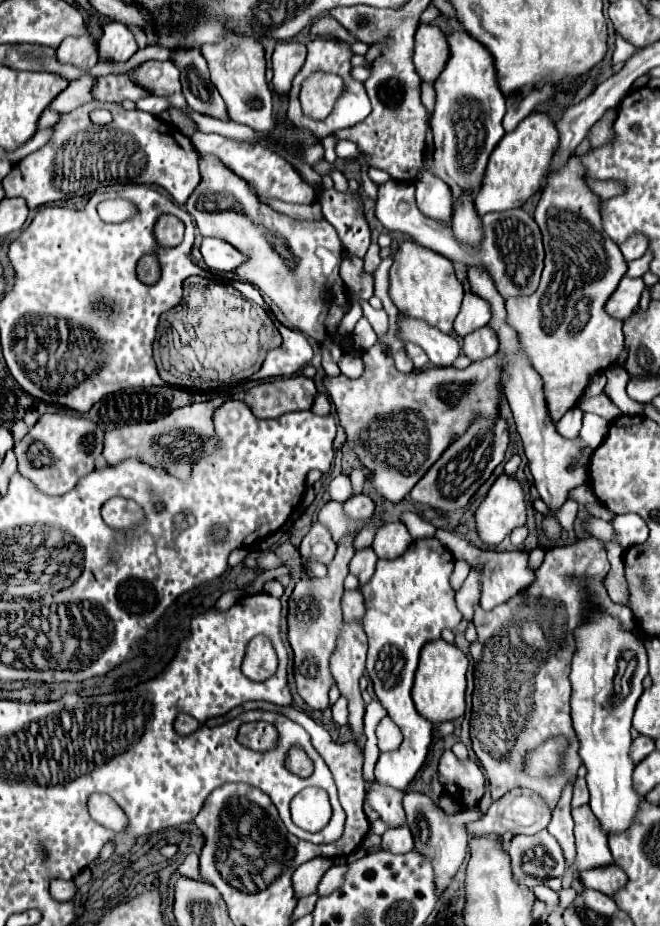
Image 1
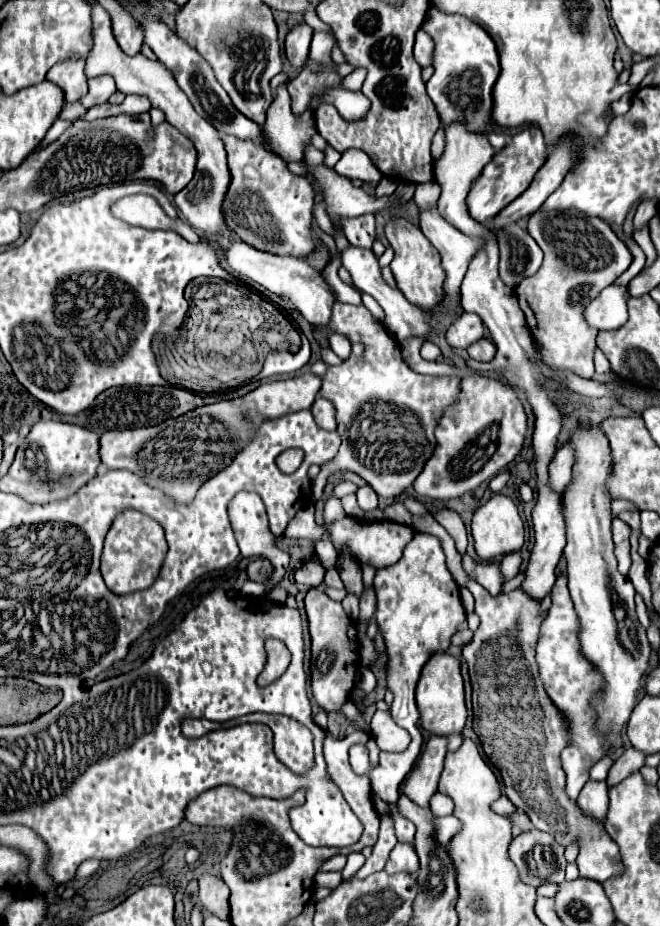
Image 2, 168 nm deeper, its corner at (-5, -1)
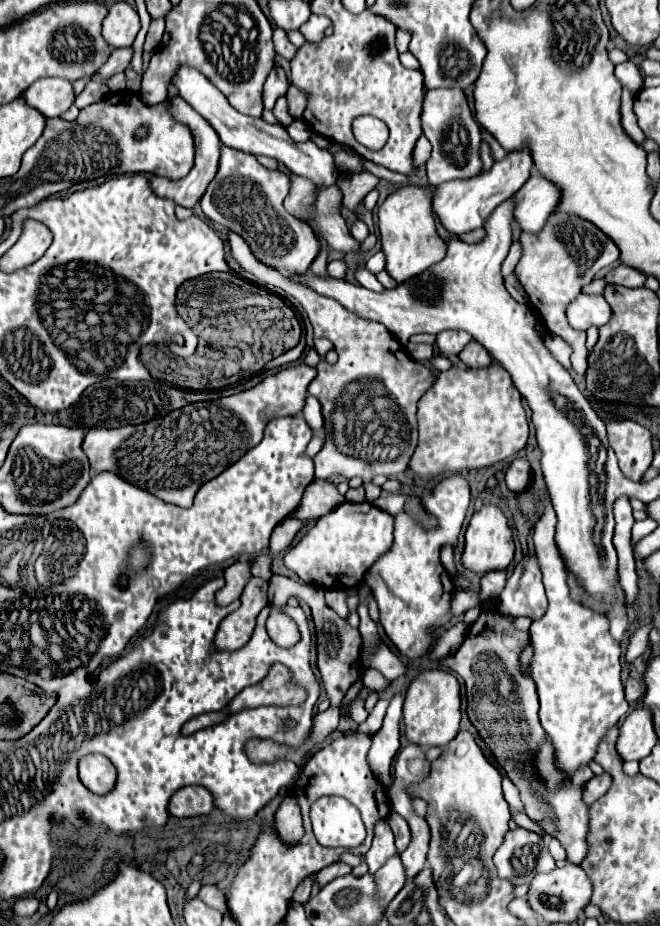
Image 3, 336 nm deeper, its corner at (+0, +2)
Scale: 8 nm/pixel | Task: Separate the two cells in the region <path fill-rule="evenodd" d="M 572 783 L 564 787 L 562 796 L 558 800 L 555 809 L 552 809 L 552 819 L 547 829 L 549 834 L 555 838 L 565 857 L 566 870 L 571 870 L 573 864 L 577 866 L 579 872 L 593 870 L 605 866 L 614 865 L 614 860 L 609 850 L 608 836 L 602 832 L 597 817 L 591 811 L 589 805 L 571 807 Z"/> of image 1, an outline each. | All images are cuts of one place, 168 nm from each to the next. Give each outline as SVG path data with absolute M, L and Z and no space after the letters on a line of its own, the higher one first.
M572 783L564 787L562 796L555 809L552 809L552 819L547 829L555 838L565 857L566 870L571 870L576 860L576 846L574 837L574 820L571 815Z
M589 805L572 808L576 846L575 866L579 872L614 865L609 850L608 836L602 832L597 817Z

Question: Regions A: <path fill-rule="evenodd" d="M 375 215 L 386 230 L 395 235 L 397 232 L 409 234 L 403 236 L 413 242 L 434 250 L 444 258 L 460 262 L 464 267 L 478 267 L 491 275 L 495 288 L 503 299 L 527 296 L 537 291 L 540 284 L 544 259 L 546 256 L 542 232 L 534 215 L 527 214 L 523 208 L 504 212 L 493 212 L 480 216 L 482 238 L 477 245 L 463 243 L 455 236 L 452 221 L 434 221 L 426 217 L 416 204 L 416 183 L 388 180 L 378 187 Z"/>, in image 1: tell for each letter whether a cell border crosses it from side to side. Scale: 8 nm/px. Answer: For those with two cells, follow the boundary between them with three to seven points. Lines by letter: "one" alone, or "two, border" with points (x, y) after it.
A: one

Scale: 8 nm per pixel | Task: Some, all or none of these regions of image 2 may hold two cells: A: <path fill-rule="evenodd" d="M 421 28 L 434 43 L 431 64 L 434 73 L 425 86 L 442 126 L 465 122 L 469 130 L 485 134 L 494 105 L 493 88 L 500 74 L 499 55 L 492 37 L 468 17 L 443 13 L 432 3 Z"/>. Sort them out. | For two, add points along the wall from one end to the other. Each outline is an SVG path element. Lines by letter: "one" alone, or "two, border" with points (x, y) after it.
A: one

